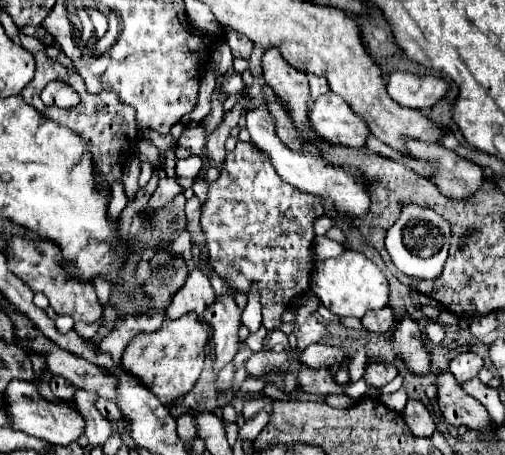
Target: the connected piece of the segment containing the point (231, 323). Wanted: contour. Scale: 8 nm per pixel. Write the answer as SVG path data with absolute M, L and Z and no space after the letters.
M233 294L217 296L213 304L205 308L205 320L213 328L213 348L215 348L215 362L213 370L221 370L239 350L239 324L241 324L241 308Z

